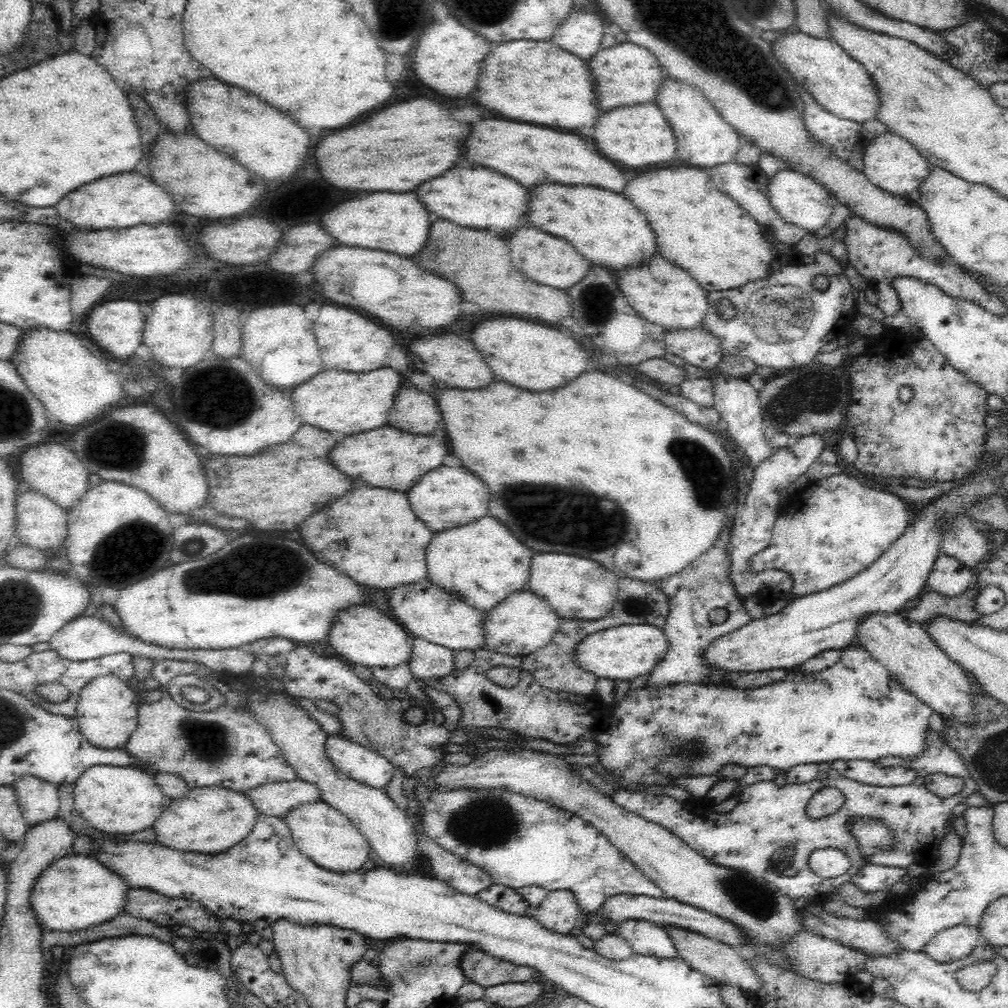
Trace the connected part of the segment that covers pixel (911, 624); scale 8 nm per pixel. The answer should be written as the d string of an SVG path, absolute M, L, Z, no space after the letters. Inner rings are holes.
M876 612L860 620L856 640L856 644L868 650L912 696L930 706L943 720L953 718L964 724L972 724L976 720L972 699L972 694L979 691L976 682L940 649L923 626L900 612Z

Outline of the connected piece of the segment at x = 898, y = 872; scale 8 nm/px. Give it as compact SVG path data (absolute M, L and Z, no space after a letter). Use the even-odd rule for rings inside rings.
M866 862L851 878L851 882L862 892L874 893L884 891L885 889L890 890L906 874L906 868L880 866Z

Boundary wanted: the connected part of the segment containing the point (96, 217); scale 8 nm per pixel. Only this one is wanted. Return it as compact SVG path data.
M136 172L106 176L102 180L96 180L94 184L86 184L66 194L55 207L62 220L68 220L84 230L130 228L138 224L169 222L168 218L176 211L171 196L168 196L164 188Z

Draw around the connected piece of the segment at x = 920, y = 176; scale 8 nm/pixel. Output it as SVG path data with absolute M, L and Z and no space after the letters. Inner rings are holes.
M895 132L882 133L872 139L866 146L863 155L863 173L874 186L892 194L909 195L916 197L920 184L930 173L931 164L918 149L914 148L908 140Z

